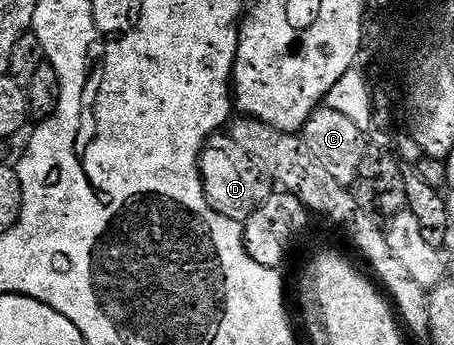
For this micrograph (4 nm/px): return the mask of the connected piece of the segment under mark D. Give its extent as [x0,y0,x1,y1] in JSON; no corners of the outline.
[199,133,273,220]

